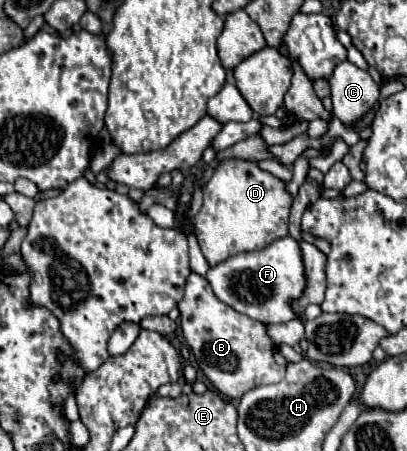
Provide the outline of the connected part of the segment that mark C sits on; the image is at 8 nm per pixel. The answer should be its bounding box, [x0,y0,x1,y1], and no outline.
[329,62,379,126]

